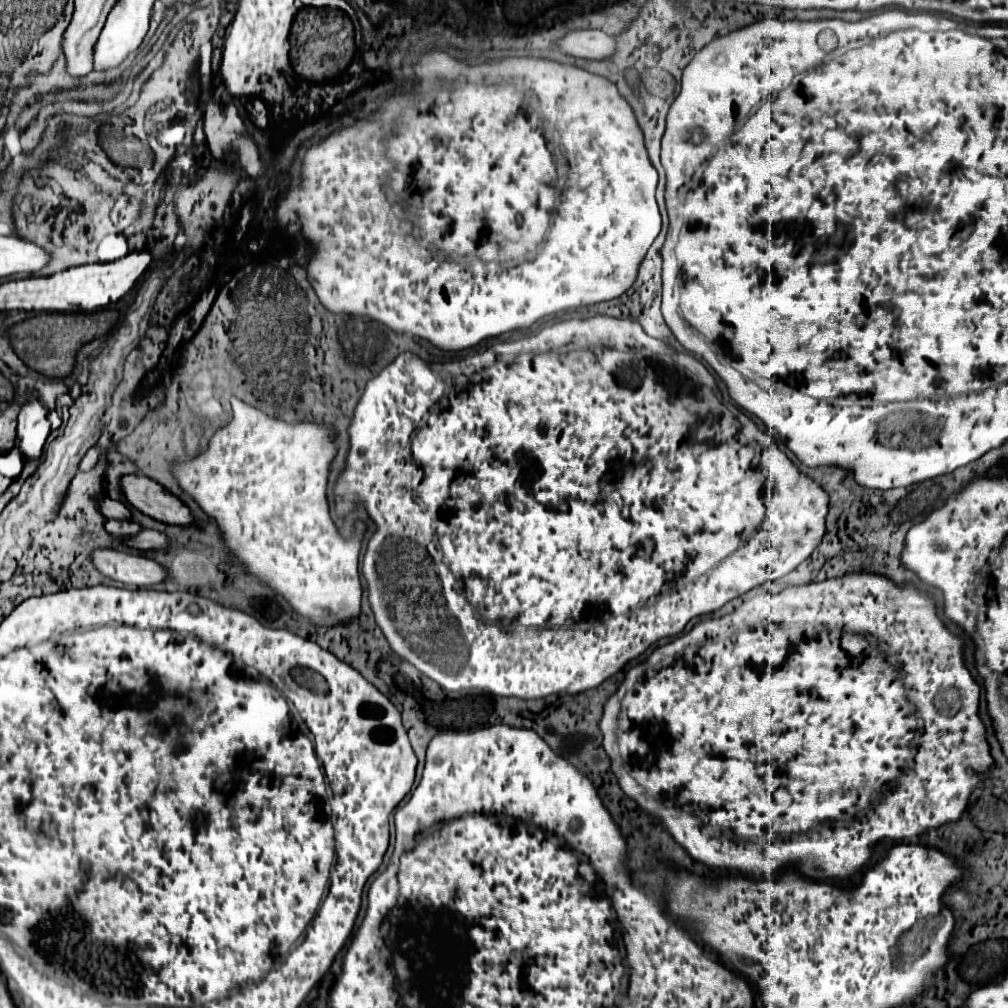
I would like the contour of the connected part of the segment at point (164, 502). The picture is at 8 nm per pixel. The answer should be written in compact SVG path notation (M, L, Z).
M128 474L120 478L120 488L126 500L138 508L142 514L166 522L166 524L190 524L192 514L186 508L186 504L172 496L166 488L162 488L158 482L138 476L138 474Z

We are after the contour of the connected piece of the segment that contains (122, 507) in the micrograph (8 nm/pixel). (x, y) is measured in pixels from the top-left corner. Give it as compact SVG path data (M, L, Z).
M100 496L98 498L98 510L104 514L104 518L114 518L114 520L128 520L130 518L130 510L126 504L112 500L110 496Z

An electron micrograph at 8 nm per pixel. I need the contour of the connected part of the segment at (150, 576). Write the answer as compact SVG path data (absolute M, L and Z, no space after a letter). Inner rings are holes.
M100 548L92 552L92 562L98 572L122 584L154 586L166 582L164 568L152 558L144 558L112 548Z

